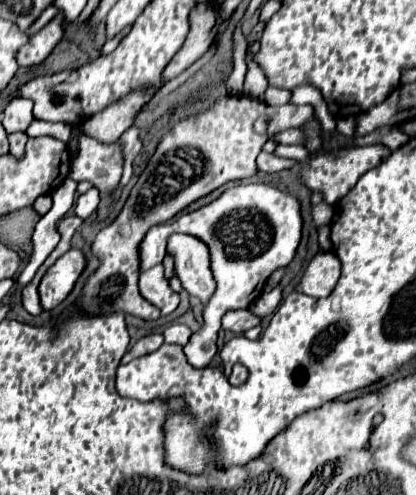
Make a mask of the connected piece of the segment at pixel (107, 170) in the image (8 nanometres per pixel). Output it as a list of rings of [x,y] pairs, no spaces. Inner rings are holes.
[[[86,135],[80,137],[80,151],[76,159],[72,159],[72,169],[68,173],[76,183],[90,181],[100,191],[98,205],[98,221],[106,221],[114,207],[114,189],[118,187],[118,179],[122,179],[123,162],[122,145],[112,143],[104,145]]]

